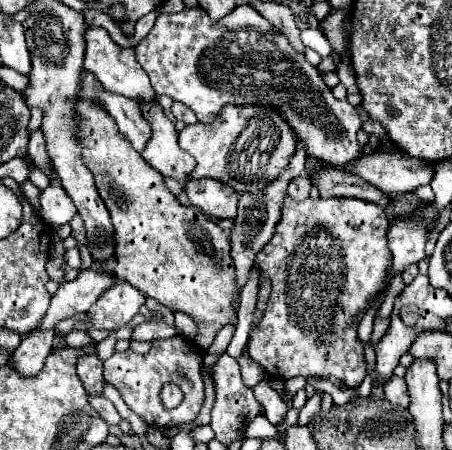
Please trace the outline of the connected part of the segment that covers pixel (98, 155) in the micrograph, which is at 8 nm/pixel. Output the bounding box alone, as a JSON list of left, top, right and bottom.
[76,95,236,351]

